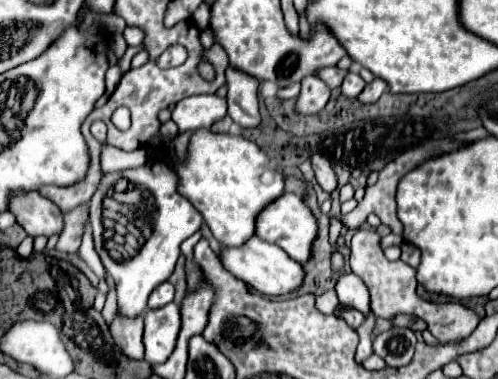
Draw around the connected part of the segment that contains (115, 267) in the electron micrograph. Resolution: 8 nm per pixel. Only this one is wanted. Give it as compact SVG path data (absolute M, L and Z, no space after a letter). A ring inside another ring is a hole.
M148 146L148 150L150 150L150 156L152 156L152 162L150 164L144 164L144 166L132 168L132 170L118 170L118 172L106 172L106 174L102 174L100 186L96 188L96 192L94 192L92 200L90 200L90 210L96 210L98 212L102 208L102 200L104 200L108 188L114 186L118 178L128 178L140 190L146 190L146 192L150 192L154 196L156 212L154 212L154 220L152 220L152 234L142 244L142 248L138 250L138 254L134 258L116 262L116 260L112 260L106 254L106 250L102 246L98 248L98 254L102 258L104 268L110 272L110 276L116 282L118 312L124 314L124 316L130 316L130 318L146 310L146 302L148 302L150 292L156 286L160 286L162 282L166 282L168 276L172 274L172 270L176 266L176 260L180 256L180 244L188 236L192 236L200 228L200 224L202 224L202 216L194 208L194 204L188 198L184 198L182 194L178 194L178 174L174 170L170 170L170 166L162 160L162 156L164 156L162 148L160 146ZM156 216L158 216L158 222L156 222Z

